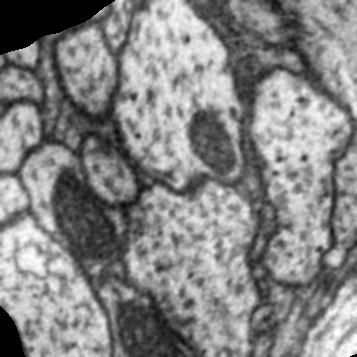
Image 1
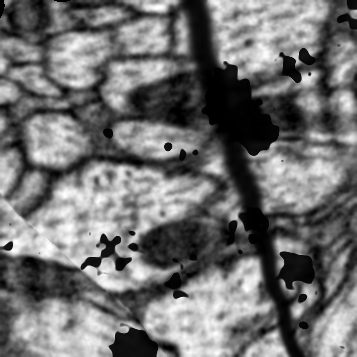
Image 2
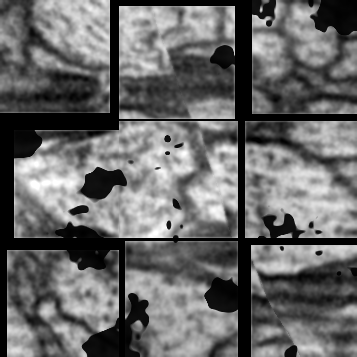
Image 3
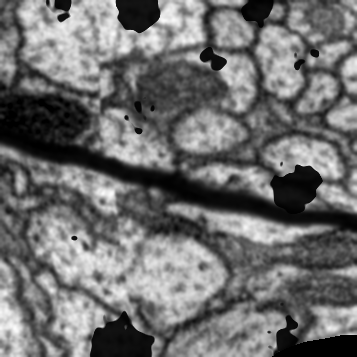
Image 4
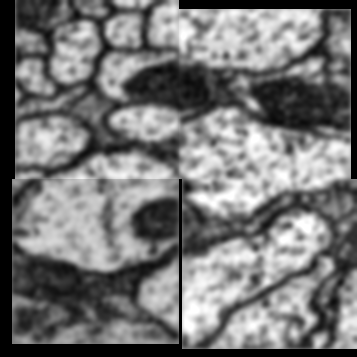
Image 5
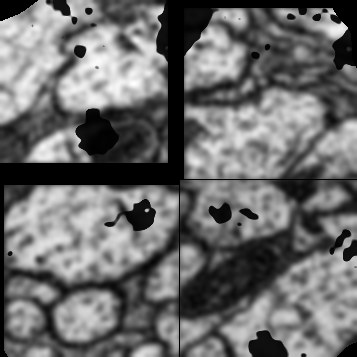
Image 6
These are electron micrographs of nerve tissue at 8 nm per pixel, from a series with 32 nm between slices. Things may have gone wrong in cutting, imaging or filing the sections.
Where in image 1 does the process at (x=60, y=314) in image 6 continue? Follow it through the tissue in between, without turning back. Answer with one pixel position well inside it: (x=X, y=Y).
(x=87, y=69)

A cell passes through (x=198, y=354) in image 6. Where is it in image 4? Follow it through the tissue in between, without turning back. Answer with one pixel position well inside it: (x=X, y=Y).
(x=229, y=29)

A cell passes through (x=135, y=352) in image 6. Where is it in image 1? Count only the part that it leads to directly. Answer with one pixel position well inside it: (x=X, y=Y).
(x=5, y=140)

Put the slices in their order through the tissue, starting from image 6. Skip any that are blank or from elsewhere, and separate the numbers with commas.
6, 2, 3, 5, 1, 4

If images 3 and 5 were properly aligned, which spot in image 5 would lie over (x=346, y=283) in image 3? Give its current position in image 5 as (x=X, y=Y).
(x=28, y=277)

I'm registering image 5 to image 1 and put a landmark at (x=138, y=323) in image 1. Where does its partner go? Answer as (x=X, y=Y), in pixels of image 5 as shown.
(x=282, y=101)

